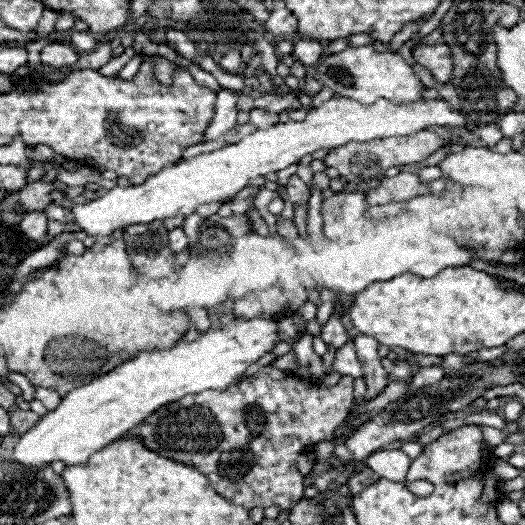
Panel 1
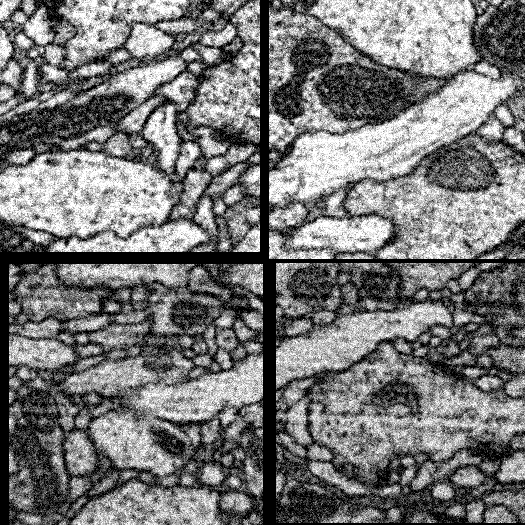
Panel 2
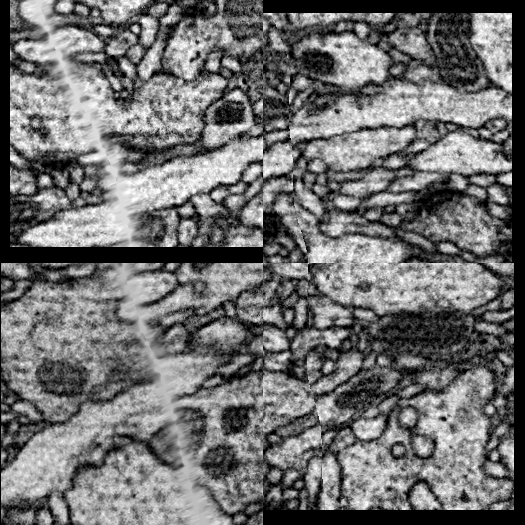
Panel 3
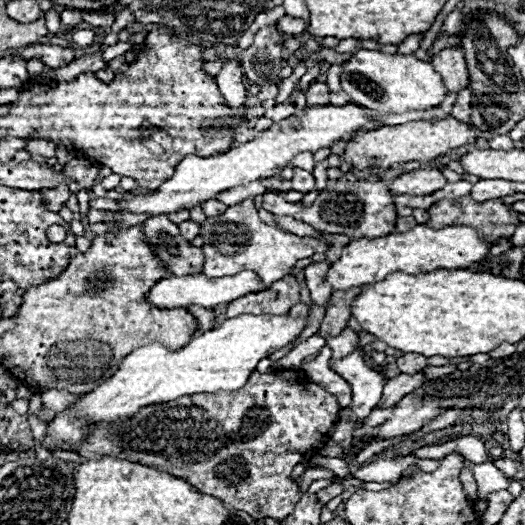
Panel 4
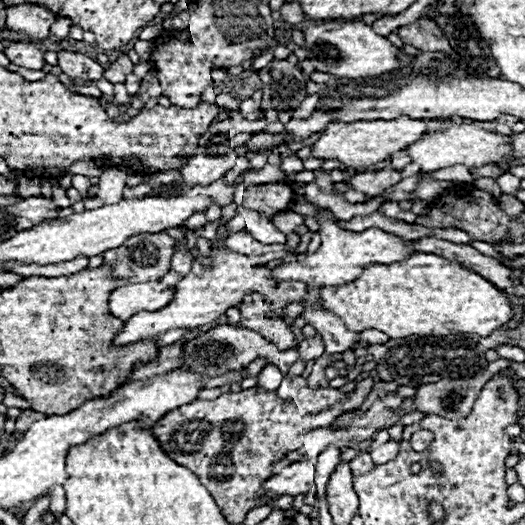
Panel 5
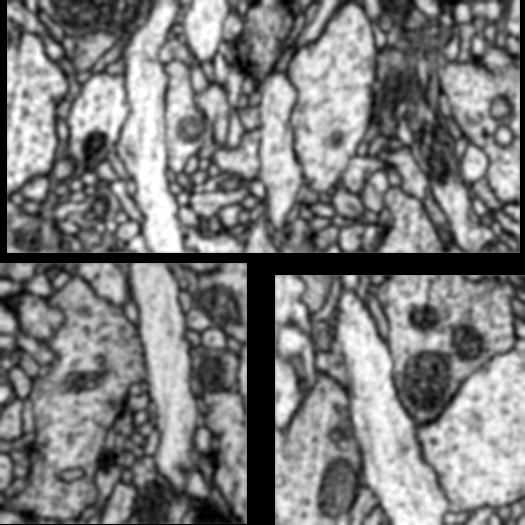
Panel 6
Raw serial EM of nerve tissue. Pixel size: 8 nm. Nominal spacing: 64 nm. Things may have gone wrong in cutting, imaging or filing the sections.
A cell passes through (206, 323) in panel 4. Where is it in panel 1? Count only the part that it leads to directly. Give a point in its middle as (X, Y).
(200, 317)

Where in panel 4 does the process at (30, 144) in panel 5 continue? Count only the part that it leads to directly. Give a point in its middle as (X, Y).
(166, 90)

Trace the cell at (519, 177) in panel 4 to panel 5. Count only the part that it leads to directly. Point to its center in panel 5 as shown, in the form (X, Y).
(464, 144)

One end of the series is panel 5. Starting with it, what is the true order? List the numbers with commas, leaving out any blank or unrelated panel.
5, 3, 6, 1, 2, 4

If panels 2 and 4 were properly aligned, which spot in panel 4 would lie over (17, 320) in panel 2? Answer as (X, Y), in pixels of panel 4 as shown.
(514, 196)

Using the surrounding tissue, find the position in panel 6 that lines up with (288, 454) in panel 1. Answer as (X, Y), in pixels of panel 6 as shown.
(467, 286)

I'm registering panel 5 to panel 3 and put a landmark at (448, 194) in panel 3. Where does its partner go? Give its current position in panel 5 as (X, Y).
(464, 188)

